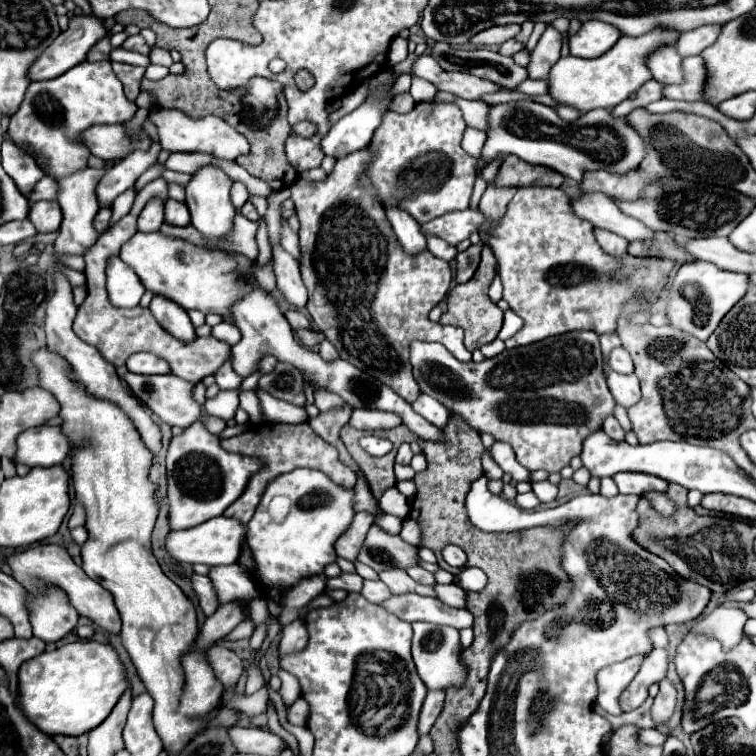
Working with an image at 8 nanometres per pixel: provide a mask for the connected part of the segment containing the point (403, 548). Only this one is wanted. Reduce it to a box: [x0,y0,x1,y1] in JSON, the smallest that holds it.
[357,523,417,571]

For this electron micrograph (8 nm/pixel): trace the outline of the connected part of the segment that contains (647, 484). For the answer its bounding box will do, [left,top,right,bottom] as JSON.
[613,473,669,495]

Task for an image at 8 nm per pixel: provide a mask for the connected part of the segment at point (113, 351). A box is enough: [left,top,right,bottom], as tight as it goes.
[73,179,229,383]

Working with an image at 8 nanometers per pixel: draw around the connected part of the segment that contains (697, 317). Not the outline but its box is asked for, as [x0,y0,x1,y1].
[667,261,749,341]

